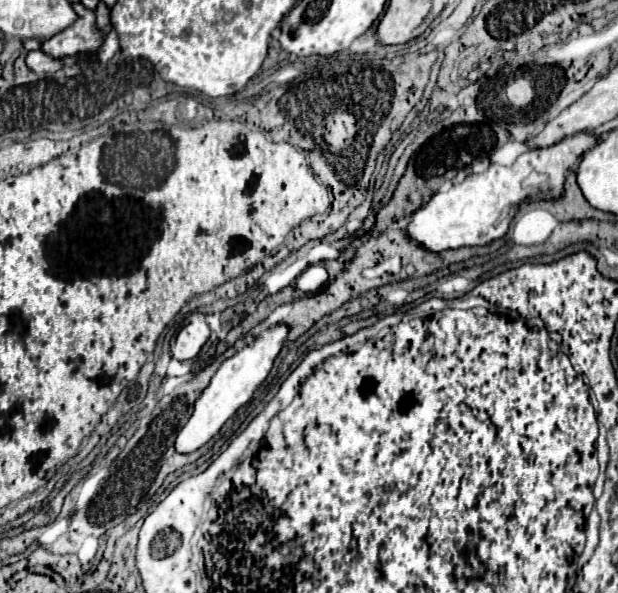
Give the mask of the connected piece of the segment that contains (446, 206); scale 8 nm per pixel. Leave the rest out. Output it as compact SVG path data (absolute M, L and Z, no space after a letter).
M578 133L574 137L562 139L552 147L526 151L508 167L490 163L484 173L472 173L462 183L454 183L450 189L436 191L428 203L424 203L410 215L406 237L416 241L422 249L434 253L486 245L494 239L500 239L502 235L506 235L508 223L524 199L532 195L536 195L538 199L554 199L562 193L568 167L576 161L578 155L594 147L596 139L596 135Z

